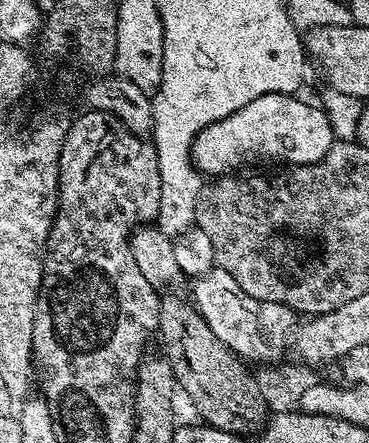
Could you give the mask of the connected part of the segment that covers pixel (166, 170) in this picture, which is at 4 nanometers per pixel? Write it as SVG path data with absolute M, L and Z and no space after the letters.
M166 22L162 42L162 82L152 96L154 122L150 139L158 154L158 174L162 174L162 198L158 198L158 214L154 224L173 238L181 236L195 225L196 203L206 183L205 177L192 163L192 143L196 135L206 126L242 110L242 106L254 102L254 98L262 98L262 94L295 93L296 87L304 80L304 60L306 61L305 41L294 38L293 30L288 28L288 44L280 44L278 40L268 36L238 36L230 34L230 30L220 28L216 28L216 34L186 30L190 30L186 28L186 22Z

